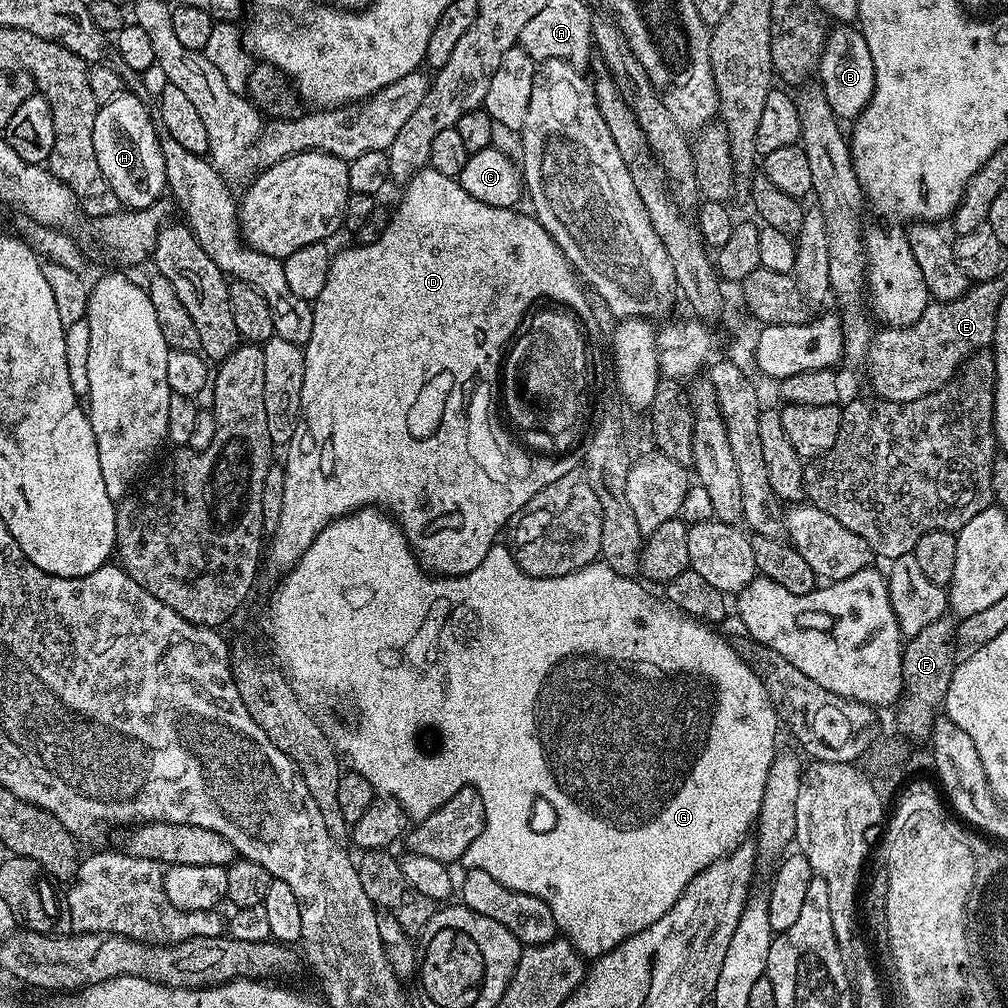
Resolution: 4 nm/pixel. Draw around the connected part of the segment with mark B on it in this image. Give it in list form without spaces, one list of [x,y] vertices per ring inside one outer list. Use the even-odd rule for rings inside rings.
[[[840,24],[829,31],[824,49],[820,55],[820,67],[818,69],[818,85],[824,92],[826,100],[830,104],[830,110],[840,122],[852,122],[862,114],[862,110],[872,100],[876,89],[876,71],[874,70],[874,58],[870,58],[870,46],[866,46],[866,38],[861,34],[859,27],[852,24]]]

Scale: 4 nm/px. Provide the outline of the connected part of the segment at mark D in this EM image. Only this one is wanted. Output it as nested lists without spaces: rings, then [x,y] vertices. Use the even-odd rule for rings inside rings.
[[[432,167],[422,168],[411,180],[408,181],[403,189],[404,197],[400,200],[400,209],[391,213],[386,230],[378,242],[369,244],[353,243],[352,248],[344,248],[341,252],[337,251],[330,262],[330,274],[326,274],[326,286],[322,286],[322,294],[312,304],[314,314],[314,331],[310,334],[310,342],[303,345],[304,361],[306,362],[306,378],[302,378],[302,402],[300,403],[300,421],[294,430],[294,438],[286,446],[288,457],[282,460],[285,470],[285,490],[283,491],[282,514],[279,515],[278,526],[270,533],[272,545],[267,545],[266,560],[276,568],[290,570],[306,554],[306,550],[318,538],[318,534],[330,522],[338,518],[348,516],[351,512],[356,512],[359,508],[371,508],[373,506],[385,511],[393,520],[399,524],[400,529],[412,547],[412,553],[420,561],[420,567],[429,574],[437,576],[465,576],[486,558],[486,554],[492,549],[493,544],[497,543],[500,531],[507,529],[513,523],[515,517],[520,515],[520,511],[550,482],[558,482],[562,474],[570,474],[581,467],[582,457],[585,452],[586,430],[588,424],[588,400],[590,401],[590,353],[588,354],[588,344],[598,340],[594,324],[594,315],[591,309],[589,293],[582,283],[577,271],[572,267],[572,263],[565,258],[562,250],[554,242],[554,238],[536,220],[535,215],[527,211],[518,212],[513,208],[499,208],[498,206],[488,206],[483,202],[478,202],[477,198],[472,198],[460,185],[459,179],[438,174],[438,170]]]

